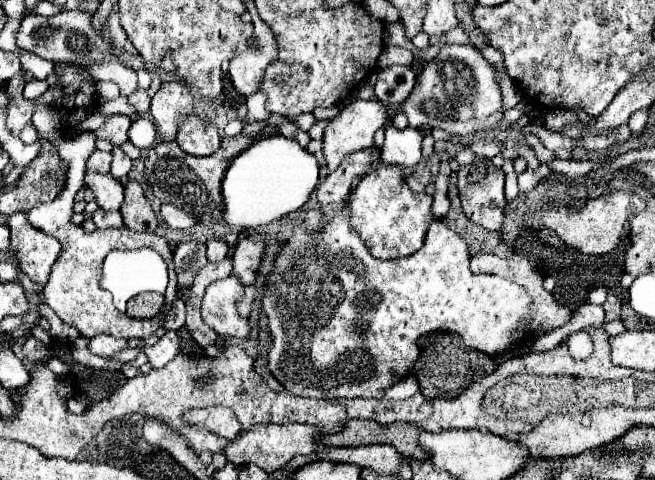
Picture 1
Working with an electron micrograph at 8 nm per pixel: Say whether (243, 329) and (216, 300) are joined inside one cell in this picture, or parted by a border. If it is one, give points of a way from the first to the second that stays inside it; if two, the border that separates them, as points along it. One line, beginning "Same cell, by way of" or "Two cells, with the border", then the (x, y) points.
Same cell, by way of (230, 313)

